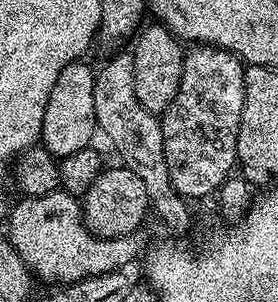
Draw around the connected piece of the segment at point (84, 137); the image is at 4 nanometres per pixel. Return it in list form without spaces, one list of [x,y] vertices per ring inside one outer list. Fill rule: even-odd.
[[[84,59],[70,61],[66,67],[62,67],[58,83],[54,83],[54,91],[50,91],[46,115],[42,115],[40,141],[57,159],[89,148],[93,144],[92,136],[98,133],[94,109],[96,74],[93,66],[88,66],[86,62]]]

